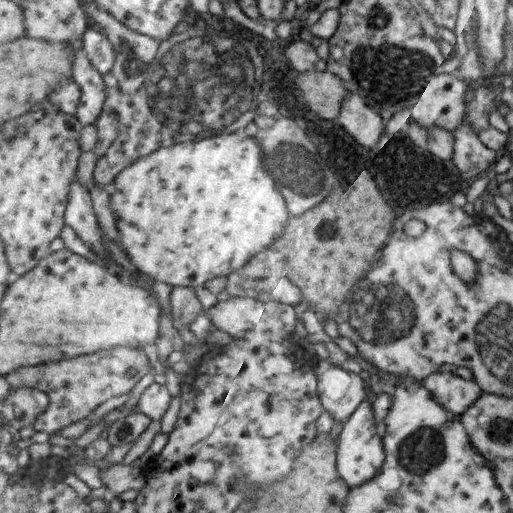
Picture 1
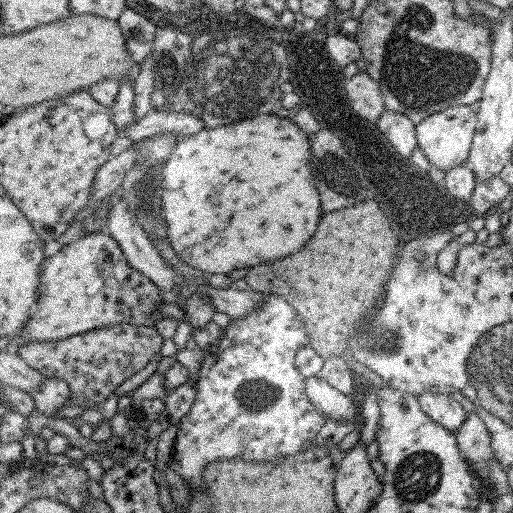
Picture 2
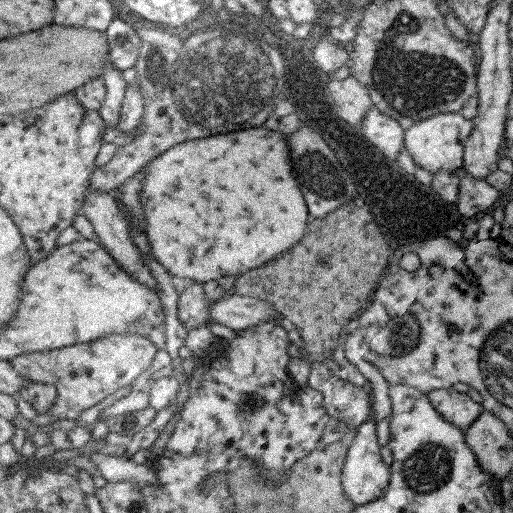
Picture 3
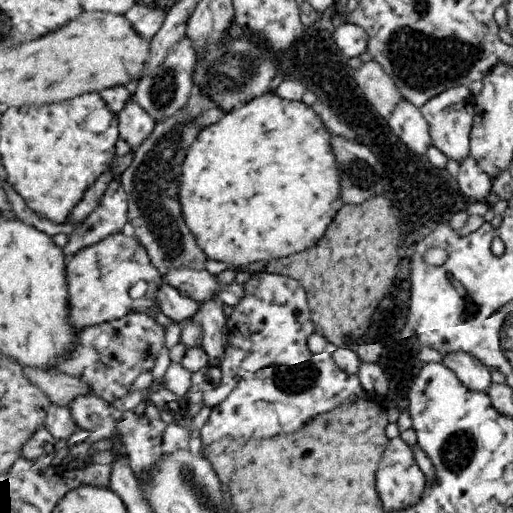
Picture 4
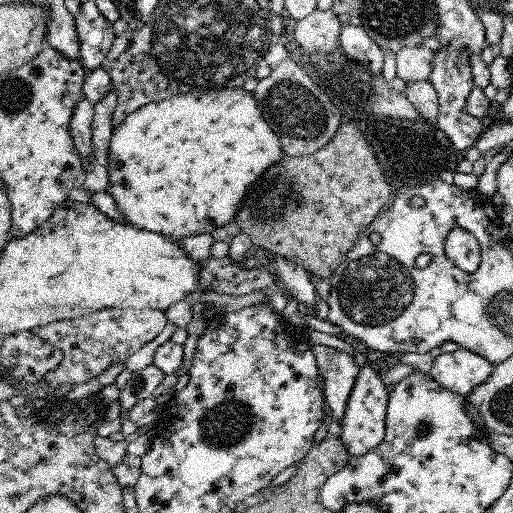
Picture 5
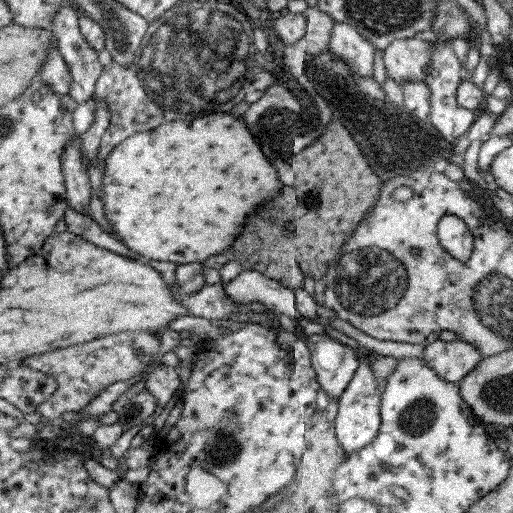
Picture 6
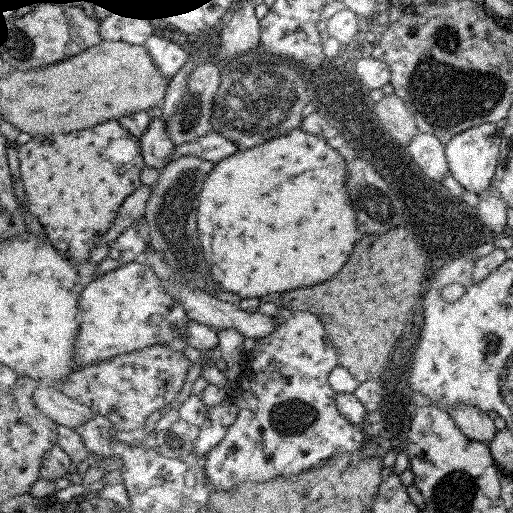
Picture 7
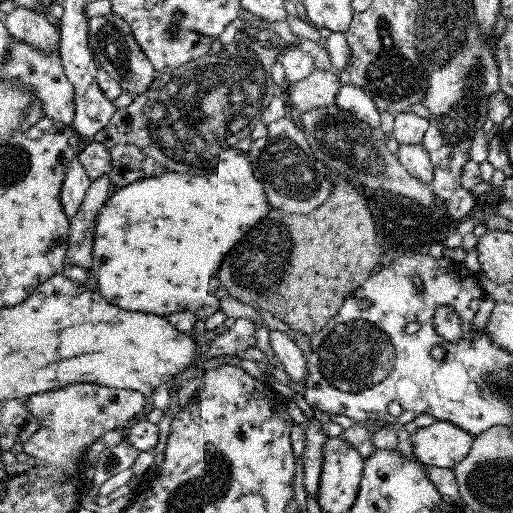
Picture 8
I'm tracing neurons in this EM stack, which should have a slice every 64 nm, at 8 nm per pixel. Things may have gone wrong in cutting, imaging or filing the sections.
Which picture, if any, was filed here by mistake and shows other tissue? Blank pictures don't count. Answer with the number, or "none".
none

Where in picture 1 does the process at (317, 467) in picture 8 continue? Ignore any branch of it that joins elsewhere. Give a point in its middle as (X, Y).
(342, 393)

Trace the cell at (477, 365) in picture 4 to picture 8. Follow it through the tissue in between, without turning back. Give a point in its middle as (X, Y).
(444, 446)

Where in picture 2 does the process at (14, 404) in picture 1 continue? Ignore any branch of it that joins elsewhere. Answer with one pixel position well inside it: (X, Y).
(56, 395)

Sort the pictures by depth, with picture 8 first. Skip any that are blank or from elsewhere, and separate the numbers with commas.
8, 5, 6, 1, 3, 2, 7, 4

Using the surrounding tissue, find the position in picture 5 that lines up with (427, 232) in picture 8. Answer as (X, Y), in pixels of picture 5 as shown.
(435, 161)

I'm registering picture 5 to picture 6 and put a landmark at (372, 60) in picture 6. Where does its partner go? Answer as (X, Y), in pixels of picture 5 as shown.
(383, 69)

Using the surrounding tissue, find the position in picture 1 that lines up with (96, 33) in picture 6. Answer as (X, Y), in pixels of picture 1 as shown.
(104, 51)

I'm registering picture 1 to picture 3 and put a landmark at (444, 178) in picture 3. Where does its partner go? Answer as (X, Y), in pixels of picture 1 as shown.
(444, 142)

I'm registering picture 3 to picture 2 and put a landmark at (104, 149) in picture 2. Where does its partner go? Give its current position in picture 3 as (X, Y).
(95, 157)

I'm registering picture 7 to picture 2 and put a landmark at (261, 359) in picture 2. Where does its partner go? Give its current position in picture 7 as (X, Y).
(295, 382)

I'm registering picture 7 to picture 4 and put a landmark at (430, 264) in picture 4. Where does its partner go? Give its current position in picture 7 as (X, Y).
(451, 301)

